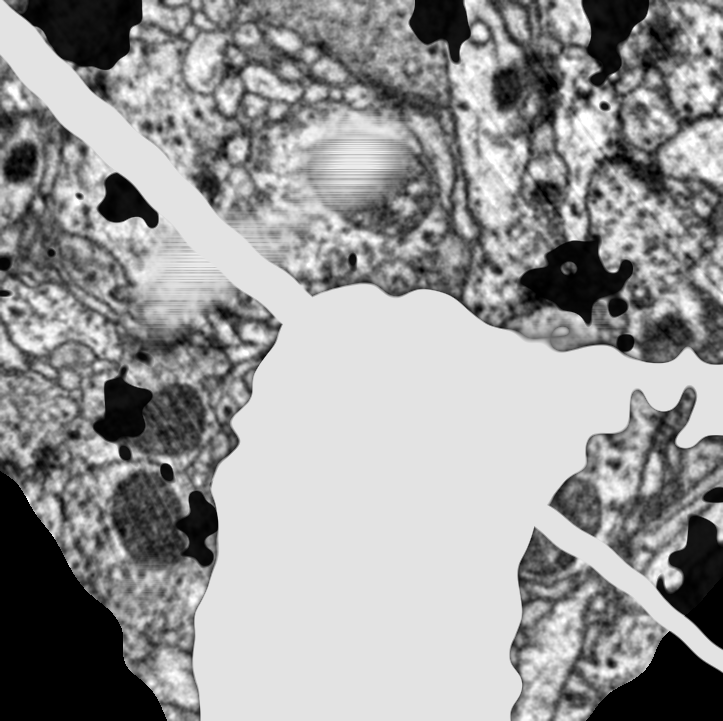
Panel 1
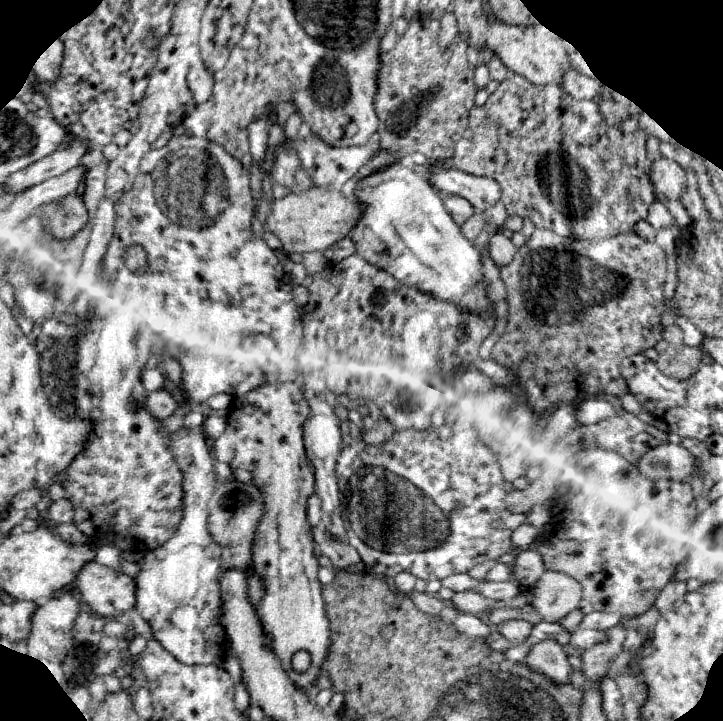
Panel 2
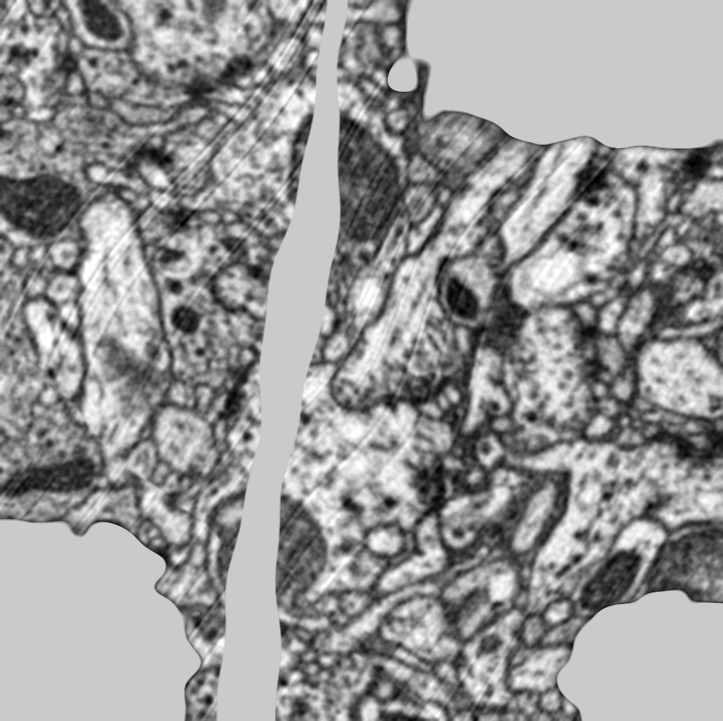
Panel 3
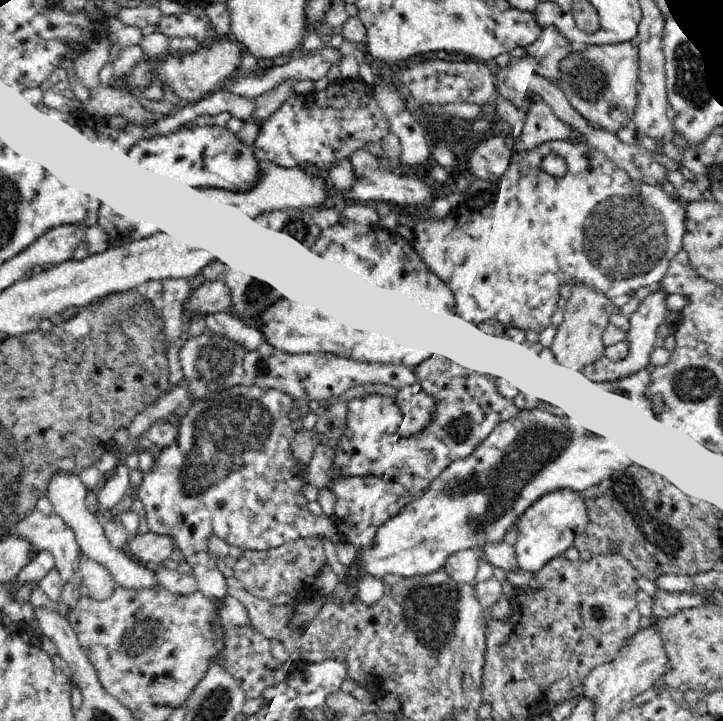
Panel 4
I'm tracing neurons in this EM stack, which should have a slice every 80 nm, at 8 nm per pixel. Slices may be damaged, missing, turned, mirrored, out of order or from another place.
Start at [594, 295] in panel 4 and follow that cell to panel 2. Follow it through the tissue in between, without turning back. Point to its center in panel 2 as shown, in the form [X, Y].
[312, 219]

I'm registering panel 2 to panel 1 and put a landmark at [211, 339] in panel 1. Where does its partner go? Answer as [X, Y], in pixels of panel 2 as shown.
[513, 382]

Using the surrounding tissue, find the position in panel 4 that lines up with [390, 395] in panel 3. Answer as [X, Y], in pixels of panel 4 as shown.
[417, 269]

